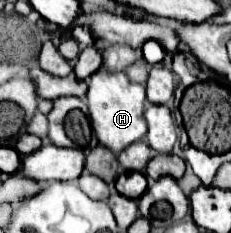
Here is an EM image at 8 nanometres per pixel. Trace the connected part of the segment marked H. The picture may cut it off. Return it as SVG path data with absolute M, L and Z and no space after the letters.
M96 71L88 79L88 93L86 93L86 105L88 115L92 123L92 131L96 133L100 145L108 147L112 153L124 151L134 141L140 141L146 135L146 121L144 121L144 109L146 109L146 83L130 83L126 79L126 73L108 73L108 71Z

